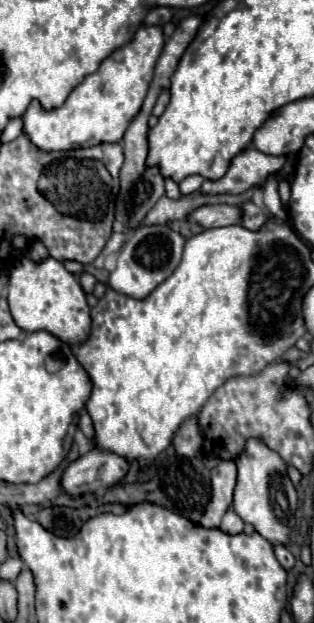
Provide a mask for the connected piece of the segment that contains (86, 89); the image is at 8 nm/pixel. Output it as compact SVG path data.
M140 25L134 39L108 55L96 73L84 77L76 89L68 95L68 99L56 109L44 109L38 101L32 101L24 119L24 133L30 141L44 151L64 151L72 147L98 145L104 141L120 141L142 107L142 101L148 93L148 85L154 75L156 61L164 47L162 27L156 25Z

